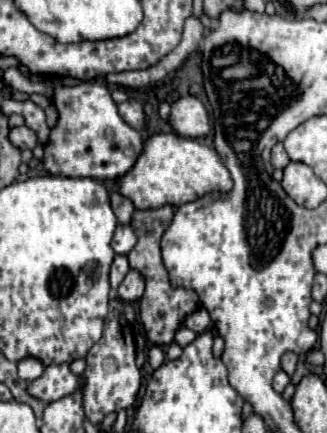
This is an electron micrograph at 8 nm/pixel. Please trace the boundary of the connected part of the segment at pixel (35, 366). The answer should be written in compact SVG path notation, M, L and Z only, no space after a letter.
M22 359L18 363L18 375L24 379L24 381L34 381L36 377L40 377L44 373L44 365L38 361L38 359Z

